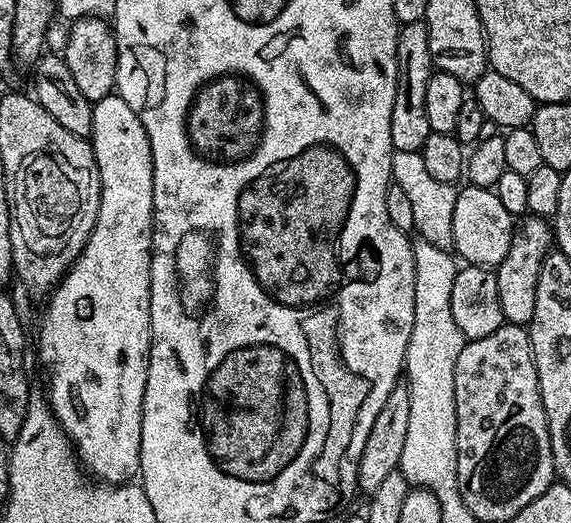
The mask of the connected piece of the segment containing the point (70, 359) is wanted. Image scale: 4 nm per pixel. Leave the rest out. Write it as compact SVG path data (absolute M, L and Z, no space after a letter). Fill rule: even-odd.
M111 94L93 101L92 130L89 141L94 150L94 161L100 174L102 193L100 194L100 210L96 218L96 226L69 272L62 277L57 288L53 291L54 300L50 306L50 313L42 320L42 337L38 340L38 356L46 367L46 376L50 379L50 396L48 403L55 420L61 424L66 435L70 437L76 456L84 465L85 471L91 477L107 484L120 484L131 479L130 476L139 471L140 438L142 437L142 403L144 402L144 386L146 385L146 371L150 357L150 251L154 245L154 195L152 194L152 150L148 142L148 134L144 124L140 122L138 112L124 102L116 94Z

